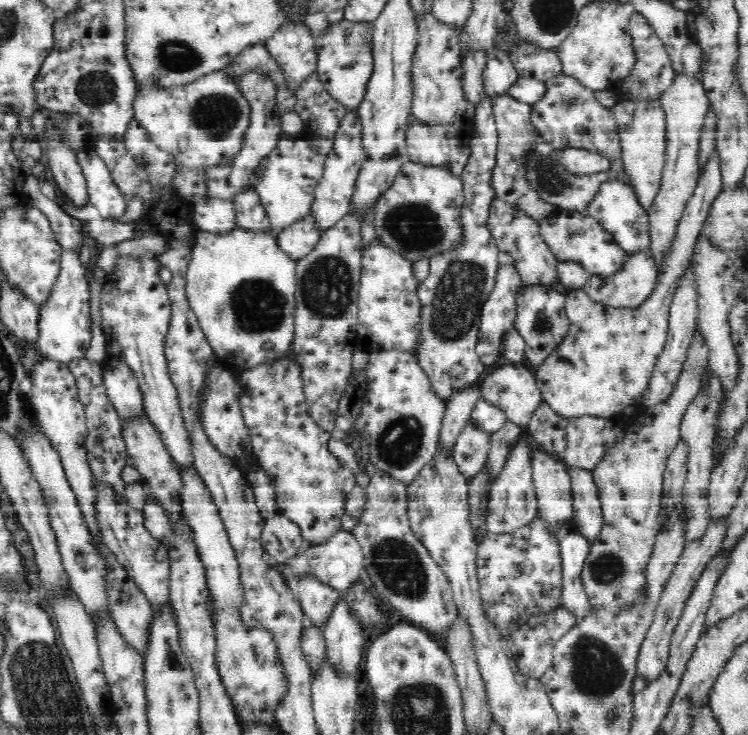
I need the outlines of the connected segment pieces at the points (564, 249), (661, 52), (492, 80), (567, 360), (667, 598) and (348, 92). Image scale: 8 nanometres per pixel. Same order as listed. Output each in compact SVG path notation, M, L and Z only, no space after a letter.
M555 207L548 218L540 220L539 231L559 262L579 263L591 276L613 277L627 266L627 252L587 213L574 213L572 210Z
M635 12L630 17L629 33L632 37L632 45L637 60L633 72L617 87L615 92L620 101L656 100L664 90L668 90L672 86L672 80L674 80L675 76L666 47L658 38L656 31L648 20L638 12Z
M494 48L488 50L487 54L483 85L487 98L492 101L496 96L507 94L520 76L510 61L509 54Z
M714 150L703 166L694 194L684 208L670 257L667 258L666 265L662 268L663 273L657 277L656 289L651 297L639 306L639 309L611 308L594 302L581 289L566 291L565 312L570 322L569 332L564 337L563 344L559 345L559 348L535 372L536 385L542 394L543 402L548 403L560 416L576 418L596 415L613 418L626 406L636 406L637 400L644 395L649 386L650 377L653 375L657 358L666 344L669 332L669 307L674 298L674 292L678 288L680 278L691 265L696 242L701 236L701 227L705 223L712 203L723 189L722 161L717 151Z
M723 519L716 523L710 521L706 534L696 540L696 542L687 543L683 553L680 554L679 561L676 563L675 569L672 571L671 577L668 578L667 585L664 587L659 605L656 607L655 620L652 626L648 629L647 637L643 640L643 645L640 646L639 660L636 662L638 666L638 676L646 677L648 683L655 681L662 672L668 662L669 648L671 638L675 632L676 625L679 624L680 614L683 613L684 606L687 605L687 600L692 594L692 590L700 578L700 574L704 572L704 568L708 566L708 562L717 556L717 552L721 550L721 544L724 542L727 519Z
M346 19L336 22L326 33L316 36L318 51L317 75L322 87L339 103L350 110L358 110L364 100L368 82L374 70L371 22L355 22L350 25Z

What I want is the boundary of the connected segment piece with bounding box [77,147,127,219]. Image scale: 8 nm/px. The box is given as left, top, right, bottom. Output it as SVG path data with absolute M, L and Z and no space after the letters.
M91 147L79 150L77 157L87 182L88 202L99 210L102 218L120 218L125 213L127 198L113 181L103 158Z

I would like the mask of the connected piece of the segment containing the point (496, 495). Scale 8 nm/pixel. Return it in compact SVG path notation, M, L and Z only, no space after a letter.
M525 435L514 446L500 477L496 478L490 488L490 500L486 502L488 533L509 534L530 524L538 514L537 494L533 485L533 468L531 467L534 447Z

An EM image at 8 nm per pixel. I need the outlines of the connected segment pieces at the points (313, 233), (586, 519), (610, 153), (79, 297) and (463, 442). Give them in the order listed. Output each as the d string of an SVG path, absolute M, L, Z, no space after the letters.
M308 214L306 220L295 222L282 233L276 233L279 248L286 252L294 261L308 257L318 244L323 233L317 228L313 216Z
M569 467L568 474L570 475L570 485L572 485L574 522L578 524L577 533L592 541L599 537L604 527L603 503L599 496L599 487L595 485L595 477L591 470Z
M560 73L546 80L544 84L547 93L540 98L540 102L532 104L532 114L530 114L530 125L540 133L542 142L558 150L579 148L603 154L610 160L609 178L631 187L631 177L623 166L621 138L611 109L595 99L594 90L586 89L576 78L567 74Z
M63 250L61 270L55 283L54 293L40 308L39 338L40 354L50 360L69 363L84 358L90 348L92 338L90 317L89 268L79 254L73 250Z
M473 420L459 434L452 448L453 461L459 466L461 475L468 481L485 468L489 451L490 432L476 428Z

